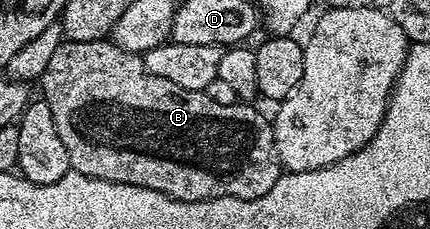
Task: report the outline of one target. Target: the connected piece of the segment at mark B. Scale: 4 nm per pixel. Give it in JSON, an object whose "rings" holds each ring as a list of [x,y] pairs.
{"rings":[[[112,39],[91,42],[65,40],[57,47],[55,54],[51,54],[51,62],[47,62],[47,70],[43,70],[39,87],[41,87],[40,95],[47,102],[47,106],[51,106],[51,118],[55,118],[55,130],[59,130],[59,138],[63,138],[63,146],[67,146],[70,169],[84,176],[90,176],[96,180],[110,180],[112,184],[143,186],[156,192],[164,192],[166,196],[176,200],[214,200],[216,196],[234,196],[240,200],[254,200],[267,194],[267,190],[271,190],[271,186],[275,186],[275,182],[283,175],[281,159],[277,157],[272,123],[267,122],[267,116],[265,120],[264,114],[259,109],[253,108],[257,106],[249,102],[223,106],[219,102],[211,102],[206,92],[183,90],[175,86],[175,82],[167,82],[167,78],[159,78],[151,74],[147,70],[144,59],[138,53],[121,48],[114,44]]]}

